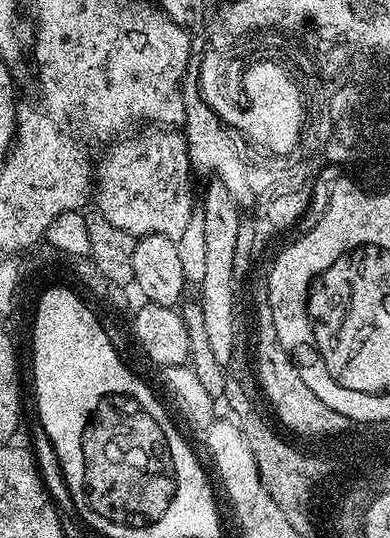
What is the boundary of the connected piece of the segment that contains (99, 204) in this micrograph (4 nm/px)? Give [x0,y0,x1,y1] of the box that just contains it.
[93,128,193,240]

